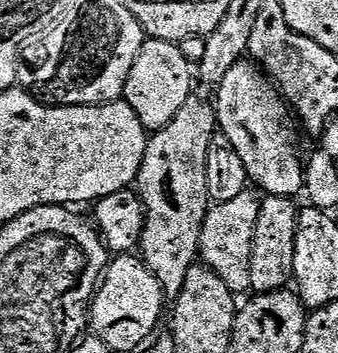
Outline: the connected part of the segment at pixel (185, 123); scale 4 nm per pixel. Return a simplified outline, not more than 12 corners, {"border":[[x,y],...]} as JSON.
{"border":[[191,97],[149,136],[140,255],[167,300],[212,206],[215,108]]}

